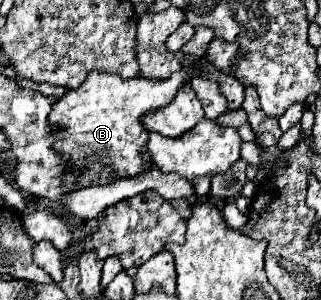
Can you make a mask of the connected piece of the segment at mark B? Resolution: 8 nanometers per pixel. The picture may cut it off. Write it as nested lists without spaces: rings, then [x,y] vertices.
[[[181,69],[167,81],[151,81],[143,77],[121,79],[119,75],[91,71],[81,87],[67,91],[59,101],[55,101],[53,111],[49,113],[49,123],[57,135],[57,141],[53,143],[55,149],[61,157],[67,157],[67,165],[63,167],[69,167],[69,171],[61,175],[63,189],[87,189],[107,185],[111,179],[133,179],[149,173],[155,165],[141,159],[147,131],[139,125],[139,117],[167,105],[175,97],[179,83],[189,81],[191,75],[191,69]]]

